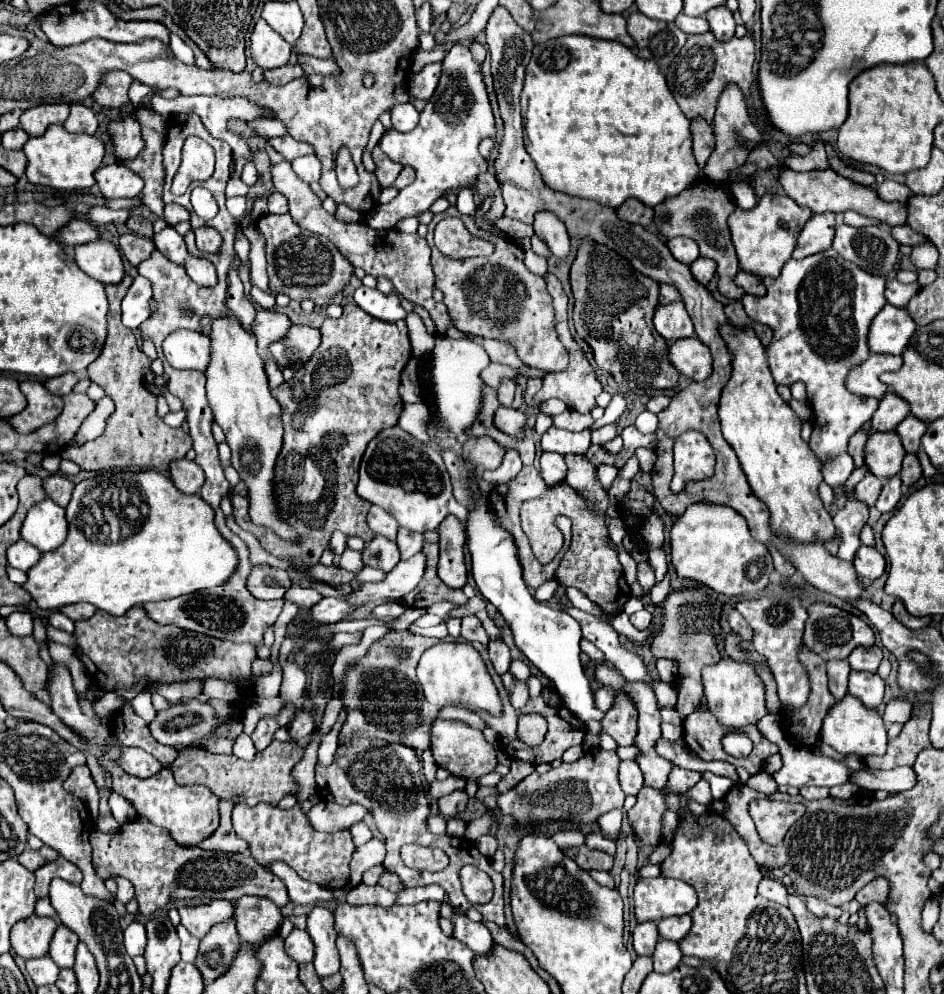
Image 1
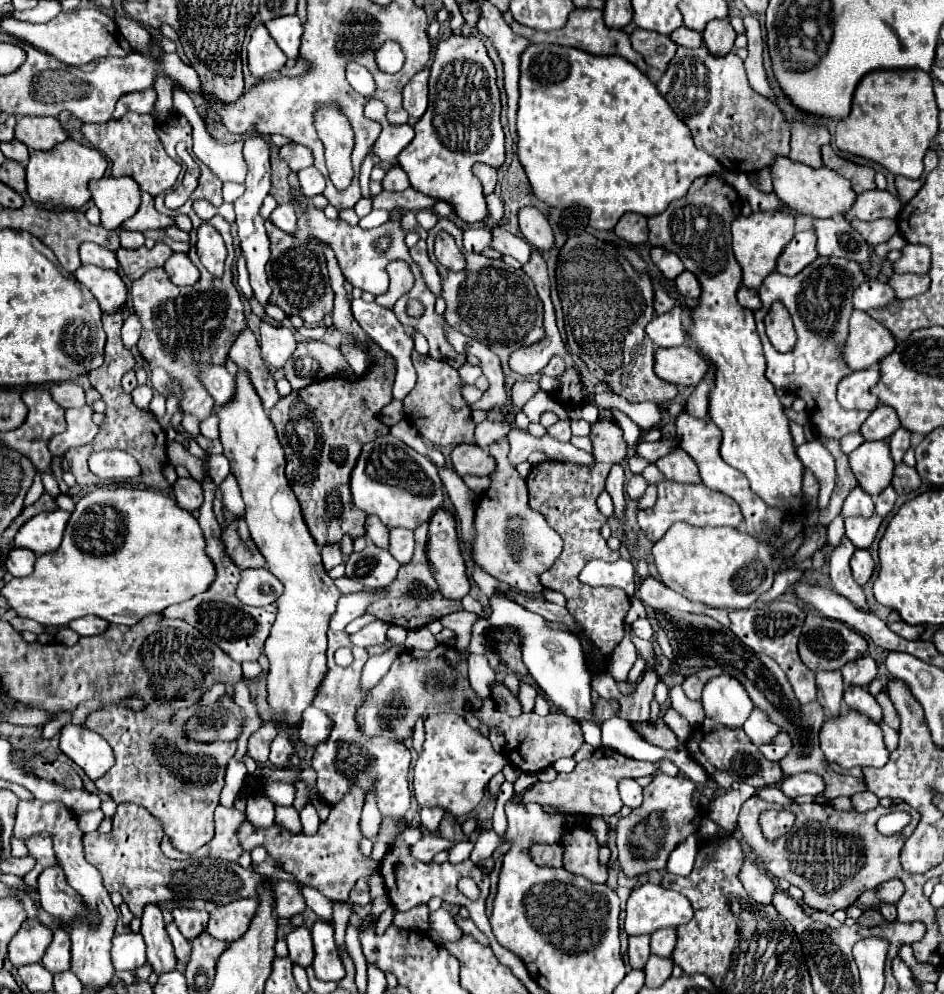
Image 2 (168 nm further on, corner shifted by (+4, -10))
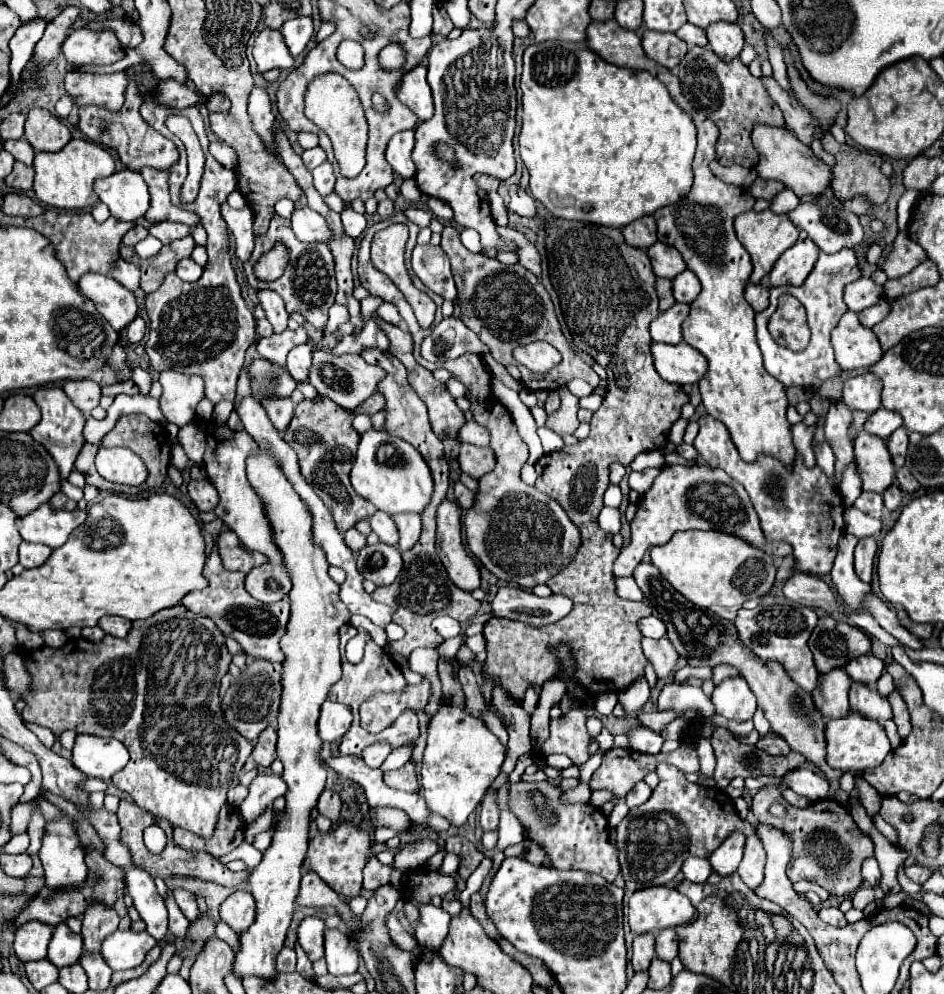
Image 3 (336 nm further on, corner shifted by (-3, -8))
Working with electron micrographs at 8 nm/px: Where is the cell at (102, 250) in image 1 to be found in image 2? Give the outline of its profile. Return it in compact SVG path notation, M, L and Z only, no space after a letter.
M80 265L74 277L92 291L104 313L116 313L126 303L126 285L118 273L96 265Z

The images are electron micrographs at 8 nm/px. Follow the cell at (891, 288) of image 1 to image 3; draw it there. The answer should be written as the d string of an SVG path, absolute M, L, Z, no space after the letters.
M861 277L857 279L855 283L849 283L845 287L845 295L843 295L843 301L845 305L859 313L871 305L875 305L879 299L883 299L885 293L883 293L883 287L877 285L875 281L871 281L869 277Z

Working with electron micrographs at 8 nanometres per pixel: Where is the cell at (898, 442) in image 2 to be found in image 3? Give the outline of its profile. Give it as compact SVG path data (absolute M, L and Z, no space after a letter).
M899 427L887 441L887 447L889 447L889 453L891 453L891 459L895 463L895 467L903 467L905 463L905 453L907 453L907 445L909 445L909 435L907 435L907 429Z

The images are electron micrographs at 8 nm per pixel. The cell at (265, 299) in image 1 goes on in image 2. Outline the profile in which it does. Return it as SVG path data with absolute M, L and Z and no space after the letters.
M244 257L238 259L238 287L242 289L244 297L250 301L254 299L254 293L252 293L252 287L248 283L248 271L246 271L246 263L244 263Z

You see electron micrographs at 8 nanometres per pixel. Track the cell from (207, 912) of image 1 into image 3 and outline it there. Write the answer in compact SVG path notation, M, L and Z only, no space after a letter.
M179 887L179 889L175 889L175 891L173 891L173 895L175 895L175 901L177 901L179 909L183 911L183 915L185 915L189 921L195 921L195 919L197 919L197 915L199 915L195 895L193 895L191 891L187 891L187 889L181 889L181 887Z

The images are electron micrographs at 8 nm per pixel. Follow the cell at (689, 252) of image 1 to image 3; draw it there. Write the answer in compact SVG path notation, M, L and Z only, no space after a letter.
M657 241L653 247L649 247L647 255L651 259L653 273L657 277L675 279L675 275L679 275L681 271L687 269L685 263L683 263L683 257L679 255L679 251L675 251L675 247L669 247L661 241Z

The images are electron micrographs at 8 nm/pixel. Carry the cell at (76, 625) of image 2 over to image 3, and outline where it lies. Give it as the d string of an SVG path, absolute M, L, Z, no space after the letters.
M103 617L99 619L99 627L113 637L125 637L131 629L131 621L123 617Z

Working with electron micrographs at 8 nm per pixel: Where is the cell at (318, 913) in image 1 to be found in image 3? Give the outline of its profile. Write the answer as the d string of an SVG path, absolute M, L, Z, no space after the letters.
M339 929L325 931L325 959L331 975L351 975L359 965L359 953L355 945Z

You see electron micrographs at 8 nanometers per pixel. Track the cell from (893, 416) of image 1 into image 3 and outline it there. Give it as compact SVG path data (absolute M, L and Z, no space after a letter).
M879 407L873 415L869 415L869 419L865 423L865 431L871 435L877 435L881 439L887 439L901 425L903 425L903 419L899 413Z

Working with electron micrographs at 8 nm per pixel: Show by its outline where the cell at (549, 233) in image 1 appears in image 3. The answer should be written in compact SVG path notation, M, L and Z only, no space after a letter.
M513 183L509 187L509 205L507 209L517 213L517 215L525 215L525 217L535 217L535 201L531 195L527 195L527 191L519 185L519 183Z

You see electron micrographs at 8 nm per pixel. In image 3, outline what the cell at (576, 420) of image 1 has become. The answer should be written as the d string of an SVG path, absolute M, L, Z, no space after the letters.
M566 386L558 389L557 392L561 398L561 407L555 413L547 415L547 427L559 435L573 433L579 427L579 421L577 421L579 399L575 395L571 395Z

